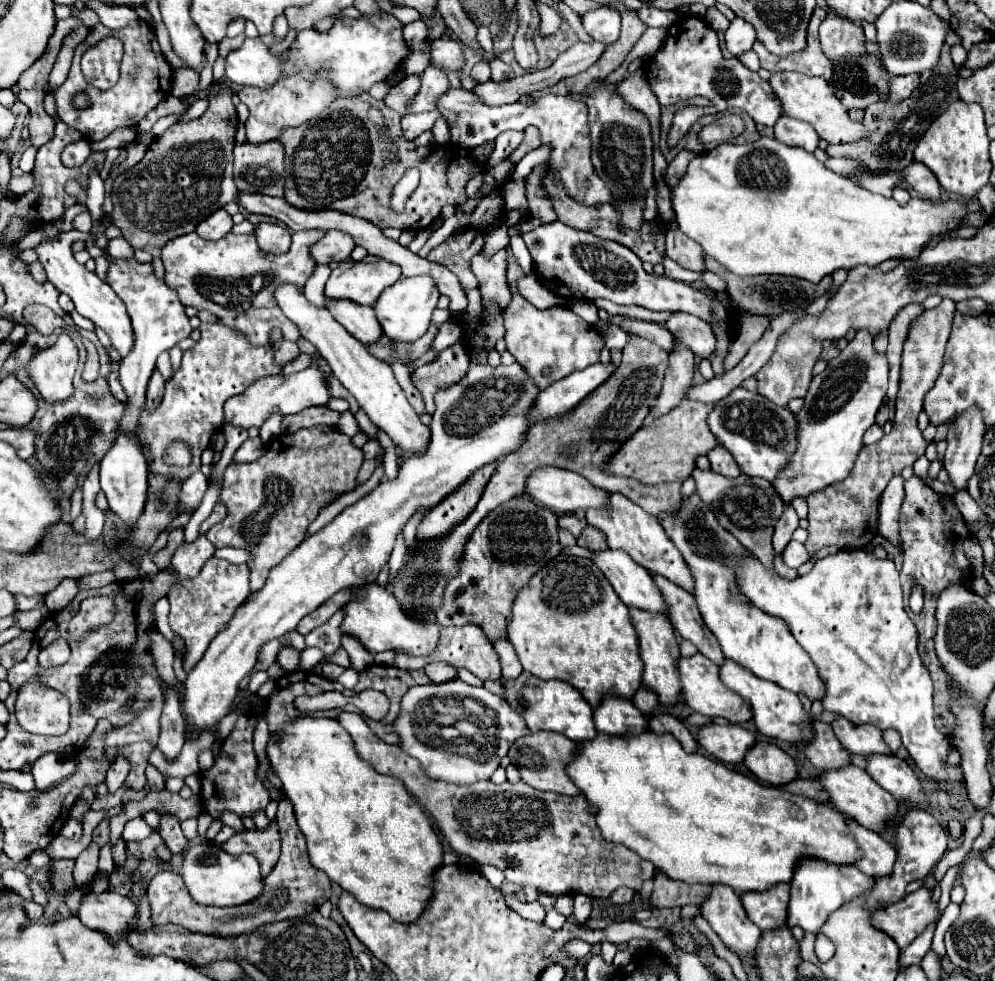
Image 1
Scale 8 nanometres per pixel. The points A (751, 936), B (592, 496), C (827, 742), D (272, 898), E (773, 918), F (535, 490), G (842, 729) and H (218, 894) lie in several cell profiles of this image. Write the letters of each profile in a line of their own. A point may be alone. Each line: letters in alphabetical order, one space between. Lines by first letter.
A
B F
C
D
E
G
H

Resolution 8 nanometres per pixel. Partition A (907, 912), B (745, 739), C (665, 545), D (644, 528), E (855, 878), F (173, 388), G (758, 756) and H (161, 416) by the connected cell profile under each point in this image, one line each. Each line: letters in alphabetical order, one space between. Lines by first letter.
A
B
C D
E
F H
G

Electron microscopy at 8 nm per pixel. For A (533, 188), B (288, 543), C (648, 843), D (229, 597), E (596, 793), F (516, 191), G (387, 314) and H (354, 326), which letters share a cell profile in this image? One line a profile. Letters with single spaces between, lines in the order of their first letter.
A
B
C E
D
F
G
H

